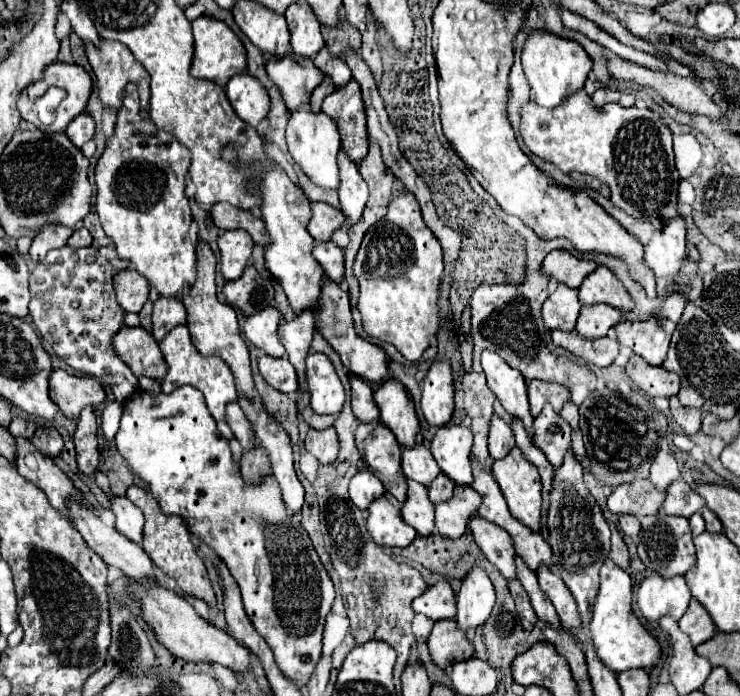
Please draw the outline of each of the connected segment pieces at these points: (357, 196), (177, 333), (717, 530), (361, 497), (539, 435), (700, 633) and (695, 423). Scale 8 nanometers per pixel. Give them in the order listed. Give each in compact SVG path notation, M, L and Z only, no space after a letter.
M340 150L340 154L338 154L338 166L340 166L340 180L342 180L342 184L338 188L340 210L346 214L346 220L350 222L348 226L352 226L354 222L360 220L360 216L366 208L368 186L358 172L358 164L350 162L350 158L344 154L344 150Z
M178 326L176 330L172 330L168 334L168 338L164 338L164 342L160 342L160 350L162 350L164 360L168 364L168 374L162 380L162 392L168 394L178 386L190 384L190 386L198 388L204 394L212 418L214 420L226 420L226 404L238 400L236 384L234 384L234 378L232 378L232 372L228 370L228 366L216 356L202 358L200 352L190 342L190 334L188 334L186 326Z
M702 508L700 514L702 514L702 518L704 518L704 522L706 522L706 530L708 530L710 534L722 534L722 524L720 524L720 520L718 520L708 508Z
M358 470L358 474L350 480L350 500L360 508L366 510L372 500L384 494L382 482L370 470Z
M544 406L540 416L534 420L532 442L544 452L552 466L560 466L564 452L570 446L570 426L568 422L556 414L550 406Z
M690 600L690 606L688 606L686 614L678 620L678 624L680 624L680 630L690 636L692 646L702 644L716 634L716 628L712 626L708 612L696 600Z
M674 396L670 400L670 412L672 412L672 418L674 422L682 428L682 432L686 436L692 436L700 430L700 424L702 424L702 412L696 410L696 408L684 408L680 402L678 402L678 396Z

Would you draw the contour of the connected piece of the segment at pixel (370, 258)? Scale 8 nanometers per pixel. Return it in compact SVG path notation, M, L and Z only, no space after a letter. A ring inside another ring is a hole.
M398 192L390 198L388 202L388 212L386 216L372 226L372 230L366 232L362 246L358 250L356 262L354 262L354 274L360 282L360 300L358 300L358 310L362 314L364 328L368 336L380 338L392 346L410 362L418 360L422 352L428 348L428 338L438 332L438 288L442 280L442 270L444 270L444 256L442 256L442 246L436 242L436 236L426 228L420 206L416 198L410 192Z

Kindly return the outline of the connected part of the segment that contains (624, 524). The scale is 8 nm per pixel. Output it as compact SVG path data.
M626 514L626 516L620 518L620 528L622 528L622 532L624 532L626 536L634 538L634 536L638 536L638 532L640 532L640 520L638 520L636 516Z

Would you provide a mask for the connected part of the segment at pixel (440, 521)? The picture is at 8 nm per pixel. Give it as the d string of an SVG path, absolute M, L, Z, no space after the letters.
M456 486L454 496L436 506L436 532L444 538L460 538L468 528L470 516L476 514L480 500L470 486Z

